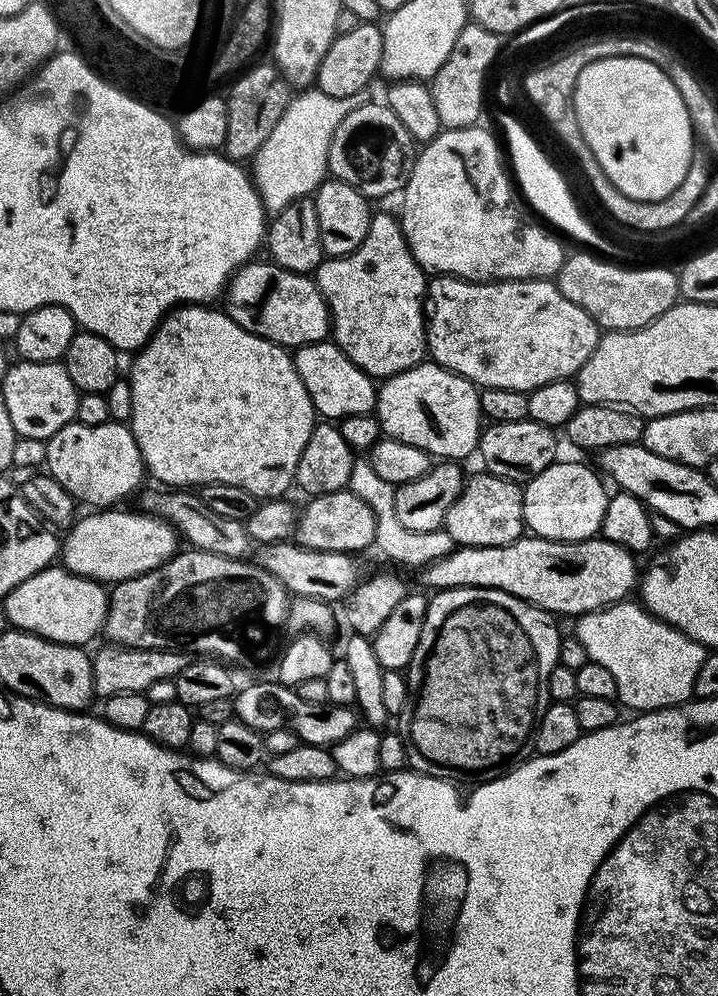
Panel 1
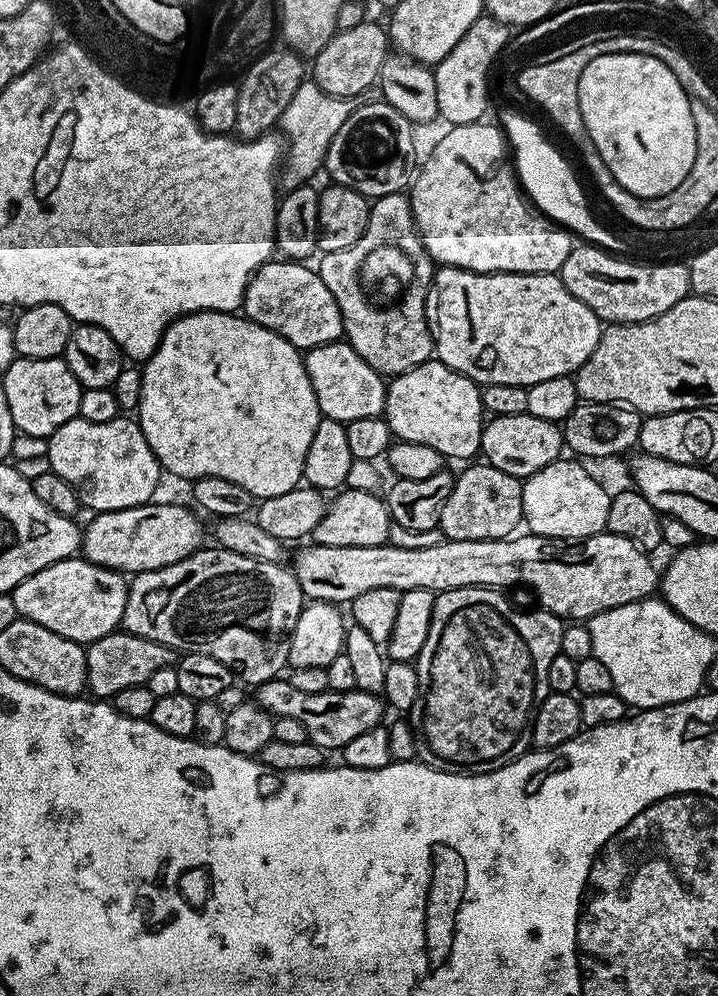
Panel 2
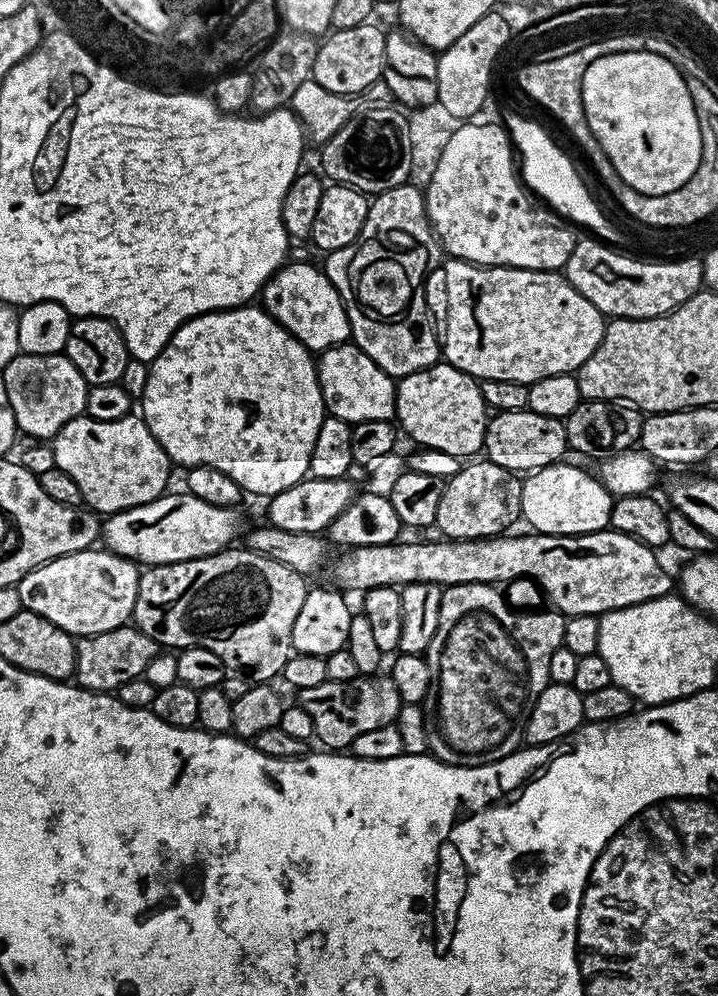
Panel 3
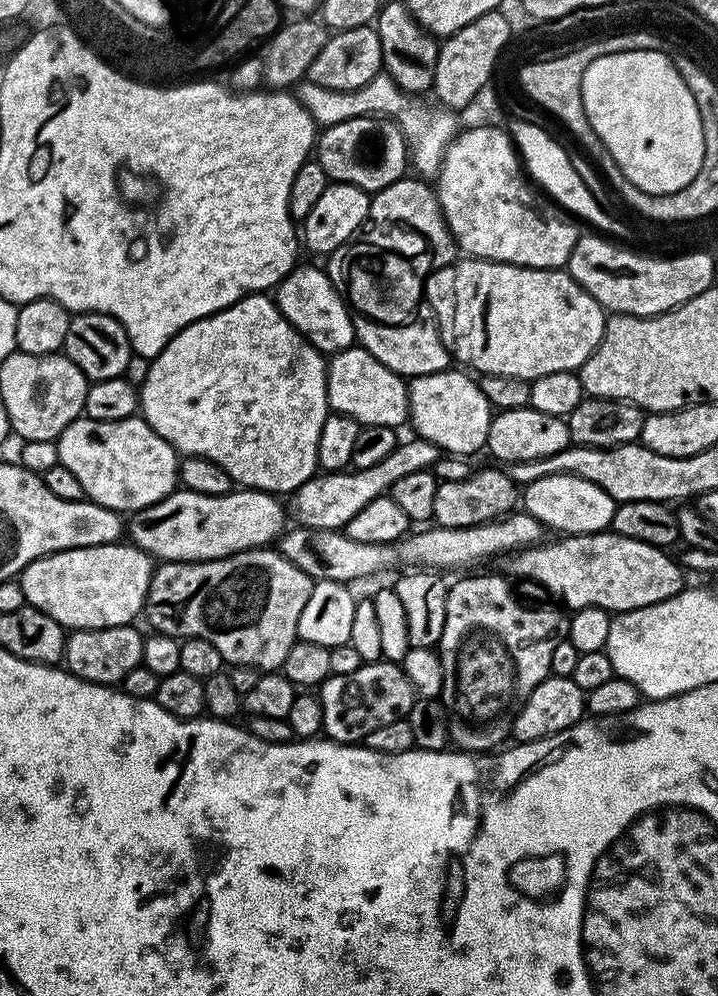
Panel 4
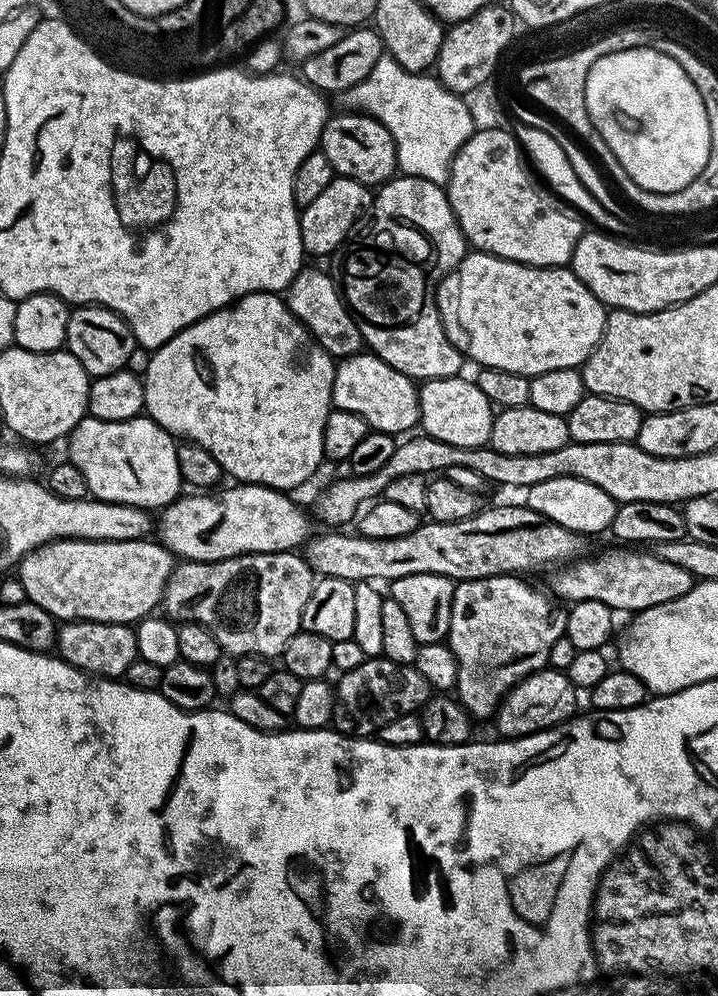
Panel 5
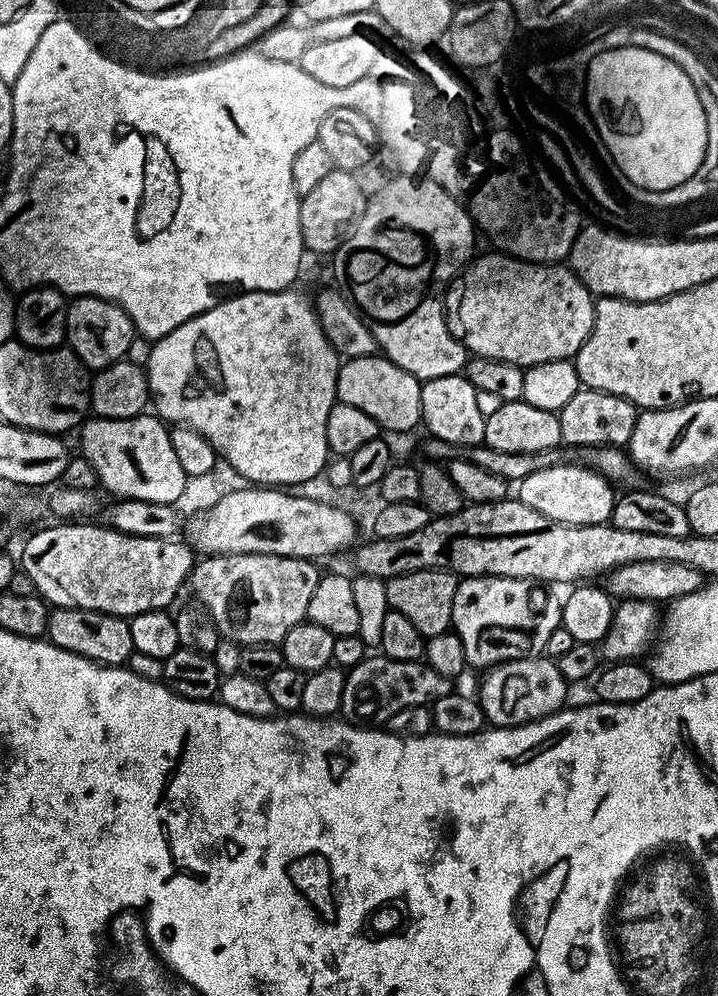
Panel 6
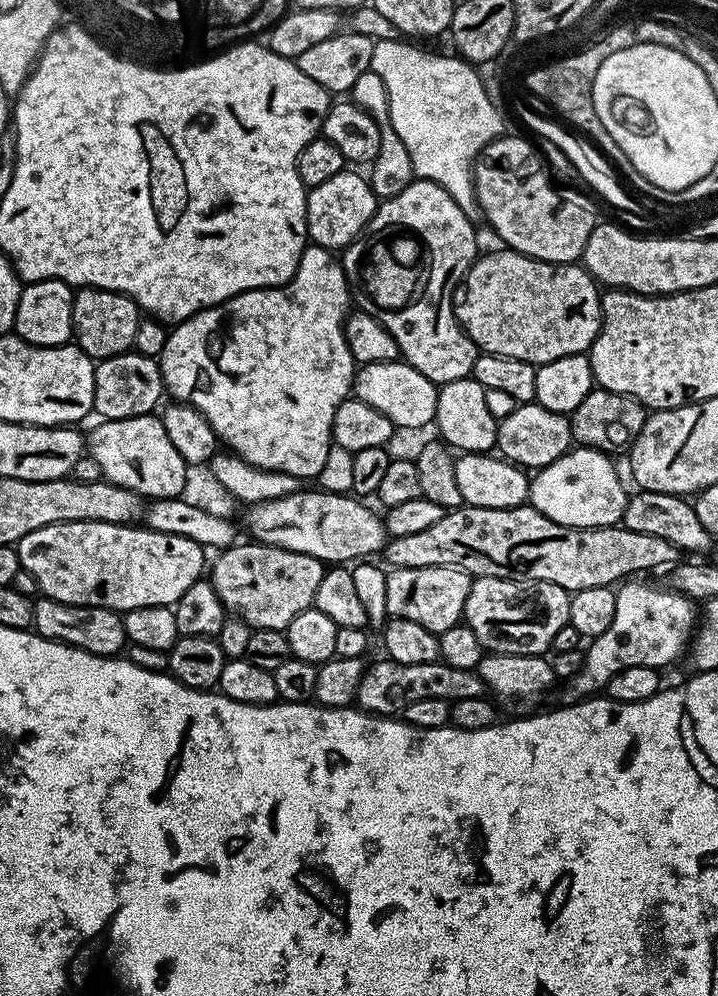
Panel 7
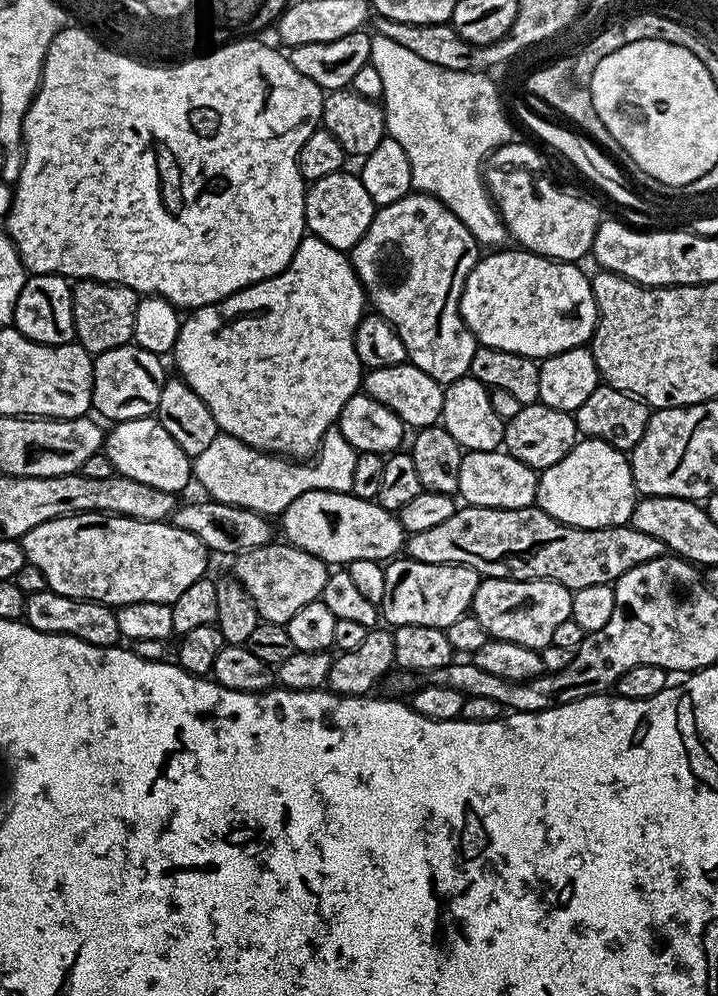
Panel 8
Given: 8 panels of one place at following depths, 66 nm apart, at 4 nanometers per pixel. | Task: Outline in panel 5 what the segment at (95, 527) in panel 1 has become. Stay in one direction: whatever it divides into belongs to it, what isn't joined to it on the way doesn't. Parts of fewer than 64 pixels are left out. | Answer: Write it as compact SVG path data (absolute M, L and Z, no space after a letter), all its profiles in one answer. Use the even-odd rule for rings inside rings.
M237 483L236 488L228 488L225 492L217 491L215 494L192 494L196 496L181 495L173 504L168 504L159 513L158 516L158 540L163 544L173 557L179 558L181 561L187 562L190 560L225 560L226 558L234 558L235 556L245 556L246 554L254 554L255 552L290 552L299 549L304 541L310 535L308 529L308 520L304 517L304 512L291 500L291 495L285 494L283 491L275 488L268 488L265 484L241 484Z

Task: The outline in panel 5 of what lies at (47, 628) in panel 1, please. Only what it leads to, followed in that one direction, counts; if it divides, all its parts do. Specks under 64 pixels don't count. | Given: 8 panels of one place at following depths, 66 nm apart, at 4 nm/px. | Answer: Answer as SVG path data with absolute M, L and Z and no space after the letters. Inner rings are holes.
M155 539L130 542L105 540L52 540L20 559L18 575L31 603L42 606L57 622L89 620L90 622L118 622L135 625L144 617L151 617L161 607L164 587L174 567L174 557Z

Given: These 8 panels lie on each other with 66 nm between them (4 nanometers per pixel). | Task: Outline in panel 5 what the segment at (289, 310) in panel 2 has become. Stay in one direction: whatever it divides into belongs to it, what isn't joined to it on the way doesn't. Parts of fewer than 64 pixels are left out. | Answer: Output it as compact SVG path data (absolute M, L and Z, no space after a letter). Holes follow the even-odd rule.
M311 266L305 267L286 289L288 309L308 327L312 337L329 352L333 358L354 356L365 347L362 334L354 322L352 313L344 305L340 295L340 285L331 275L319 272Z

